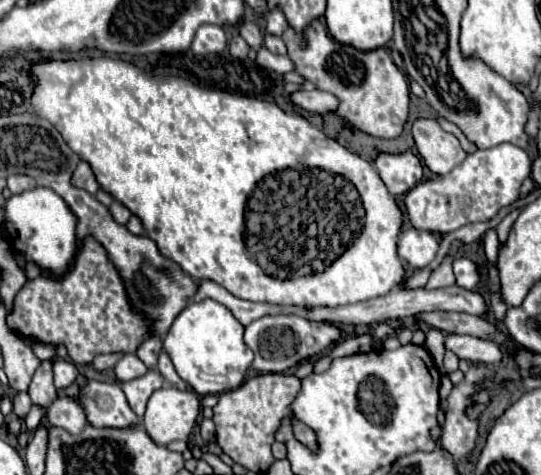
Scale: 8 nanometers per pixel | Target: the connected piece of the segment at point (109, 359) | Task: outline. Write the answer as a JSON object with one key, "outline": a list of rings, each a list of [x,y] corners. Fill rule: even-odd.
{"outline":[[[107,353],[107,355],[97,355],[95,359],[93,359],[93,367],[97,369],[97,371],[103,371],[103,369],[111,369],[119,359],[121,359],[123,355],[119,355],[119,353]]]}

